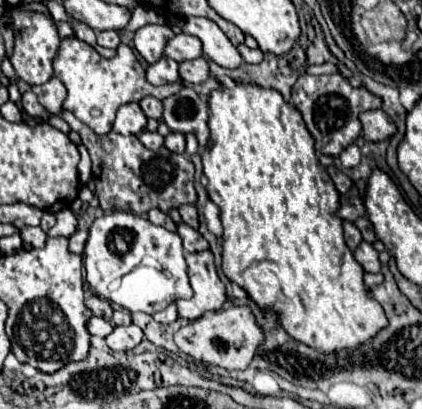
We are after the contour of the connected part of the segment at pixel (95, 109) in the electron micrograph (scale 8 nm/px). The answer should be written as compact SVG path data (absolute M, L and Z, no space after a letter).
M67 36L61 42L53 58L53 70L55 70L55 76L67 88L63 110L73 112L81 122L85 122L97 134L111 132L111 124L119 106L129 104L129 102L139 102L145 96L155 96L163 100L167 96L177 94L177 90L183 88L183 82L173 82L173 84L163 84L163 86L149 84L145 78L145 68L137 62L133 50L125 44L117 48L115 58L107 60L99 56L89 44L81 42L75 36Z

